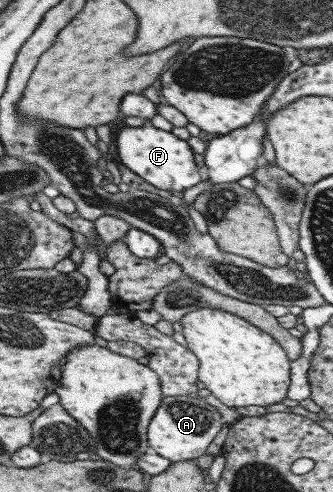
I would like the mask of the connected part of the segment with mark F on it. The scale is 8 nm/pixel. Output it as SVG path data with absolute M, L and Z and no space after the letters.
M150 124L138 127L121 125L115 134L116 154L118 160L130 171L142 178L154 188L182 193L184 190L204 180L204 175L194 165L192 150L186 141L178 139L170 131L164 131Z

